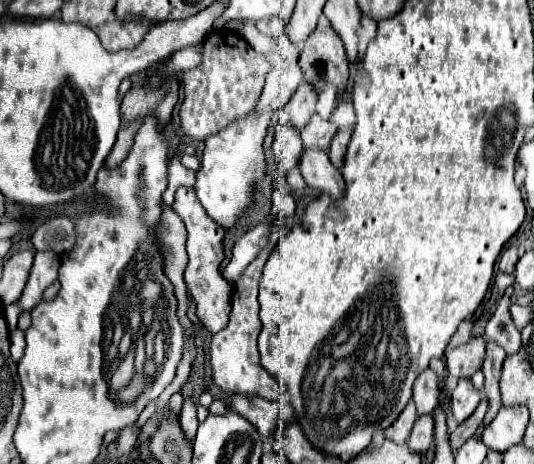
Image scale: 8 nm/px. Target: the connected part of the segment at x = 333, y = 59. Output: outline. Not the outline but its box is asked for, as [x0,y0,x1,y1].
[300,28,348,90]

